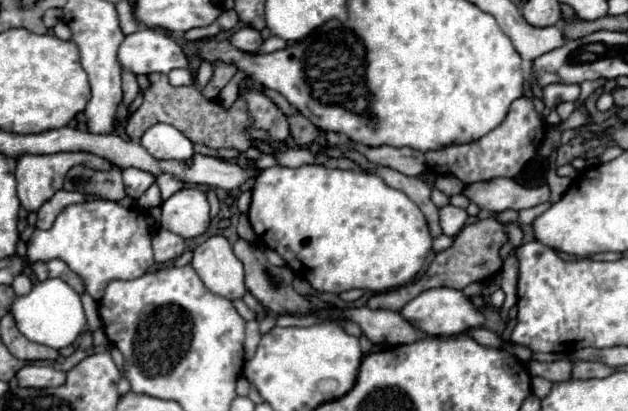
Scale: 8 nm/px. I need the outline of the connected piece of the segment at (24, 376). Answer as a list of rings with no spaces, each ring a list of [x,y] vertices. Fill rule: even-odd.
[[[26,365],[16,373],[16,381],[20,387],[34,387],[34,389],[46,389],[46,387],[60,387],[66,381],[66,373],[56,371],[48,365]]]

